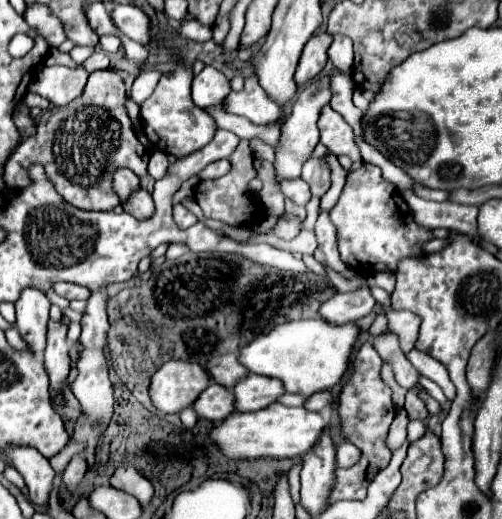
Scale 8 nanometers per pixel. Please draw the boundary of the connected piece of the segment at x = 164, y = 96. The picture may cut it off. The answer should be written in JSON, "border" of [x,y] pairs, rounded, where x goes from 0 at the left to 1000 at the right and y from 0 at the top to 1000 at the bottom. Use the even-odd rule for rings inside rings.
{"border":[[[355,125],[339,148],[331,145],[319,148],[307,179],[279,202],[287,260],[295,264],[307,287],[347,303],[371,303],[402,287],[402,279],[414,279],[430,256],[426,229],[406,210],[382,198],[378,164],[382,164],[382,133]]]}

